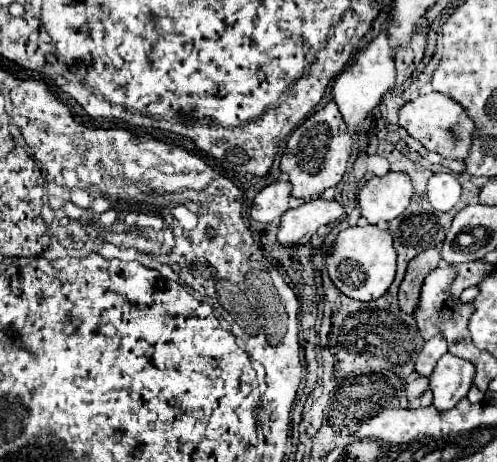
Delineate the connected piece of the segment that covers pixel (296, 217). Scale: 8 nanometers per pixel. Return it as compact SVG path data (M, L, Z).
M307 200L305 204L287 210L281 216L277 240L283 246L293 246L309 240L319 226L331 224L341 218L343 206L337 200Z

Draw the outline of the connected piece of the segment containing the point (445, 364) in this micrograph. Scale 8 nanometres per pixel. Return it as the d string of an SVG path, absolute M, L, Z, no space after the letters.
M443 354L429 376L433 392L433 406L441 412L451 410L461 398L467 396L475 376L475 366L459 356Z

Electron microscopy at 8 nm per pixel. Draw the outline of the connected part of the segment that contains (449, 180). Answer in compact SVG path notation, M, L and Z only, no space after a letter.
M433 174L427 182L427 200L439 212L449 212L461 198L461 186L453 174Z

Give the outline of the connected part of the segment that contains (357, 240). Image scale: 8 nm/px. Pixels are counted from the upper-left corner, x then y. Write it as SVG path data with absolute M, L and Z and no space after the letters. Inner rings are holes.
M353 226L345 228L337 234L331 254L325 258L327 272L331 282L349 298L369 302L377 300L387 292L395 278L395 266L397 266L397 252L393 248L393 238L387 230L381 230L377 226Z

